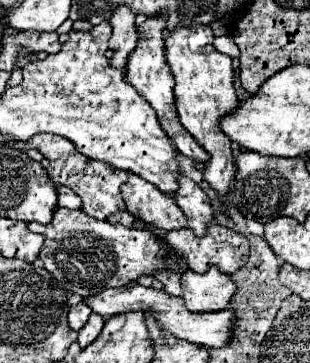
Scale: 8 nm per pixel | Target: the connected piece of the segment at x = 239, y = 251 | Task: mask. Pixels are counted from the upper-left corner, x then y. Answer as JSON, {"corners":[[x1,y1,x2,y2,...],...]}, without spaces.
{"corners":[[211,223,207,227,205,237,197,237,191,229,179,229,179,231,167,233,165,241,171,247,175,247,177,251,181,251,181,255,185,255,191,271,195,271,195,273,207,273,211,265,217,265,223,273,231,275,237,269,241,269,247,263,247,257,249,257,249,241,247,241,247,237,237,233,237,231,233,231,233,229,215,225,215,223]]}

